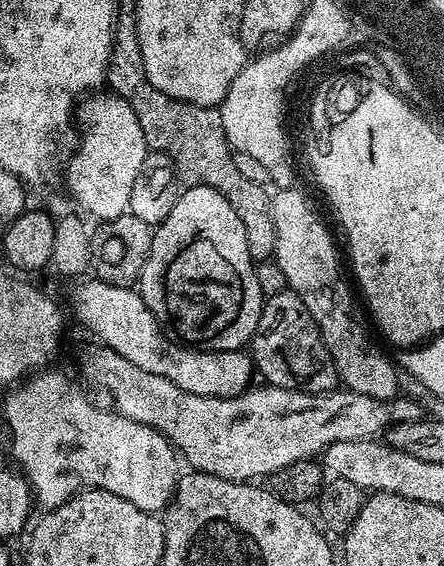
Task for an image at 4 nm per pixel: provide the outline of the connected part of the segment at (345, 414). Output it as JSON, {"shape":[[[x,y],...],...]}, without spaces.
{"shape":[[[95,340],[89,341],[89,346],[84,346],[80,350],[80,370],[84,373],[84,378],[88,382],[93,382],[96,386],[101,386],[106,393],[112,394],[115,409],[119,413],[126,415],[130,420],[134,420],[138,424],[146,424],[150,428],[154,428],[161,434],[162,437],[167,438],[172,443],[173,447],[189,462],[193,471],[201,474],[213,474],[219,478],[225,478],[231,482],[246,482],[249,480],[264,480],[269,476],[275,476],[280,471],[285,470],[288,466],[293,466],[299,462],[306,462],[309,460],[316,460],[323,455],[324,451],[330,448],[330,444],[338,444],[339,442],[346,442],[348,440],[362,440],[363,438],[372,440],[377,436],[383,435],[389,429],[390,424],[398,422],[419,422],[425,417],[424,410],[412,398],[403,398],[397,396],[387,402],[378,400],[374,396],[366,396],[359,394],[347,388],[337,388],[334,390],[327,390],[326,392],[318,392],[311,394],[305,390],[287,390],[281,386],[273,386],[271,384],[265,385],[265,390],[255,390],[250,388],[243,394],[239,394],[234,398],[211,398],[210,396],[194,396],[190,392],[186,392],[182,388],[178,388],[178,384],[174,384],[170,380],[166,380],[166,376],[154,376],[154,372],[142,372],[142,368],[138,368],[138,364],[130,364],[130,360],[126,360],[126,356],[118,356],[118,352],[114,352],[114,348],[105,346]]]}

